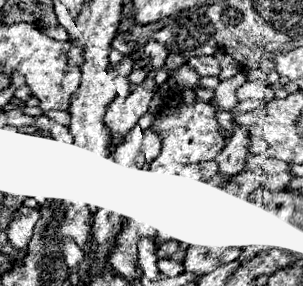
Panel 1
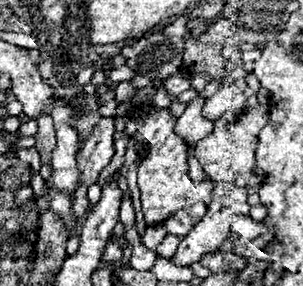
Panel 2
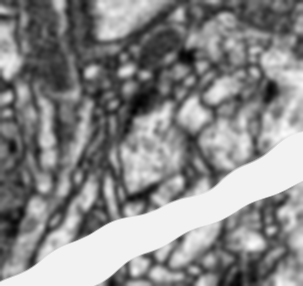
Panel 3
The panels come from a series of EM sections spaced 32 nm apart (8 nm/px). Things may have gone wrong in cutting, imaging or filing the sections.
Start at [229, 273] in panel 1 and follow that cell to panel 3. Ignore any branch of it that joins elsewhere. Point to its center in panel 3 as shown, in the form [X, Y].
[205, 284]

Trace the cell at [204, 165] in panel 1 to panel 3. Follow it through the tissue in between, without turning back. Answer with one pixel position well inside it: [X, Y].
[163, 195]

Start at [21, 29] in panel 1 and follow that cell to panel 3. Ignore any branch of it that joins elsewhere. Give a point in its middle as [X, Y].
[2, 31]

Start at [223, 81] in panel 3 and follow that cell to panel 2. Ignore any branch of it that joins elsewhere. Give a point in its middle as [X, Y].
[231, 98]

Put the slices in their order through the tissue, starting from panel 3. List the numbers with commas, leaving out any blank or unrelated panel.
3, 2, 1

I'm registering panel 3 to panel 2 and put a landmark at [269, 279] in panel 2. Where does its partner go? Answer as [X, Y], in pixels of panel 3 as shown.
[260, 272]

